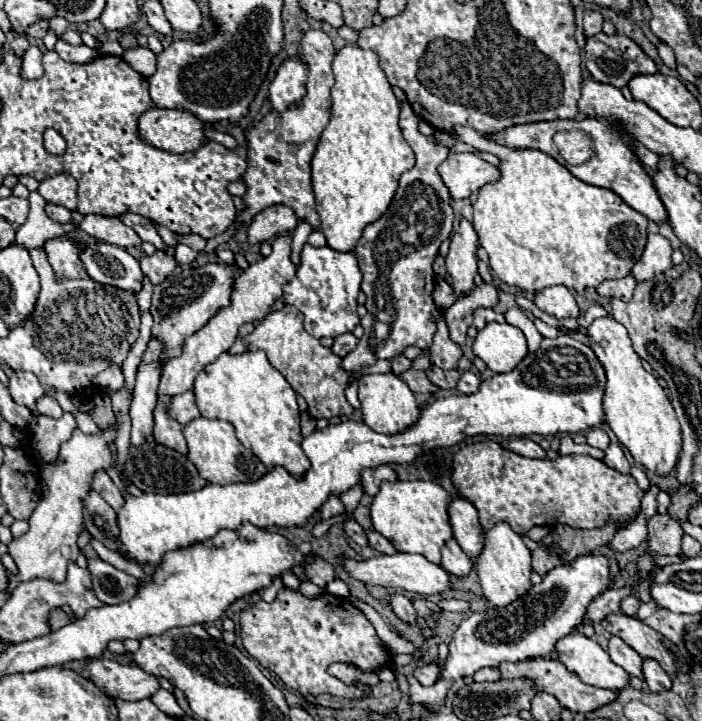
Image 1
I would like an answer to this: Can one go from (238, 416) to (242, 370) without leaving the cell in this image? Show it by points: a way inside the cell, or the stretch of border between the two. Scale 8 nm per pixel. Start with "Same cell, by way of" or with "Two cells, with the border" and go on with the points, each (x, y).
Same cell, by way of (237, 393)

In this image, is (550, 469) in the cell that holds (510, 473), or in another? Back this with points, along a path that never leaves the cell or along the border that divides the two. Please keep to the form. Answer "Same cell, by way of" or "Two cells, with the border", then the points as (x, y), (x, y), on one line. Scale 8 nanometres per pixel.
Same cell, by way of (533, 483)

